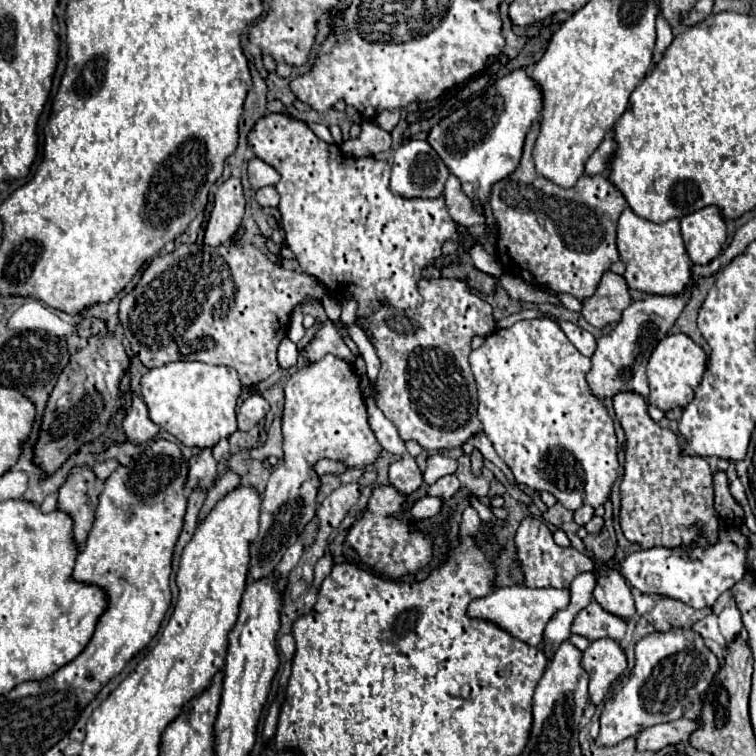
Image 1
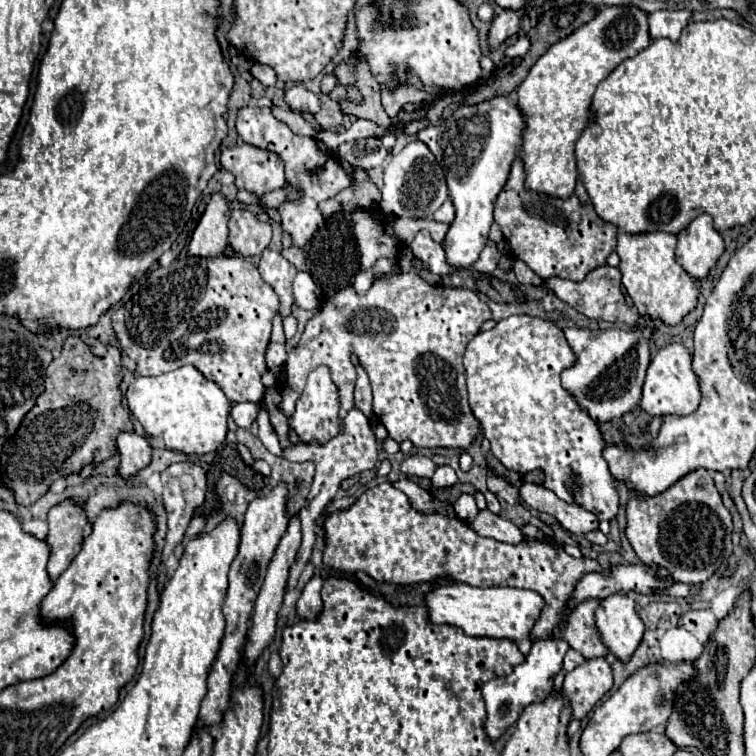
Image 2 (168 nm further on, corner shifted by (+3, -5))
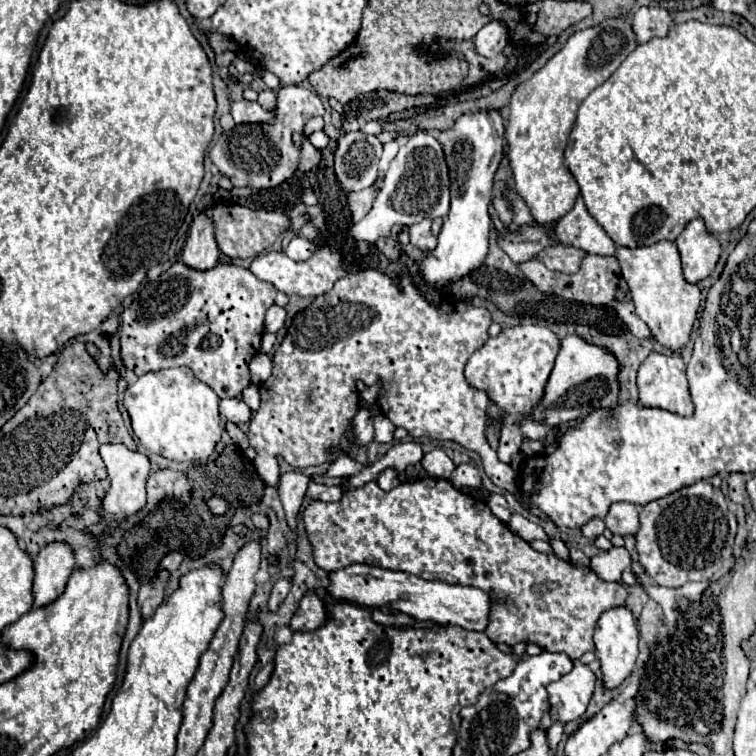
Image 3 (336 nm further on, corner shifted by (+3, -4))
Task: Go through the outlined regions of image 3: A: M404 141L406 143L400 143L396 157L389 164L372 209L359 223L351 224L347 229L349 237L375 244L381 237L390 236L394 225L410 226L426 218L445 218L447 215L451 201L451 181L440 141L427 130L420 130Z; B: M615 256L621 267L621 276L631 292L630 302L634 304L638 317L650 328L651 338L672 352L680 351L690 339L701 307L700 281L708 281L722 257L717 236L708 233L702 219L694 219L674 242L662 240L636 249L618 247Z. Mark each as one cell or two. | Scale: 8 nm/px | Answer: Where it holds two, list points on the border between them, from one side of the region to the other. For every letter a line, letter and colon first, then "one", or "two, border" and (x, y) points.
A: one
B: two, border (673, 242), (680, 257), (681, 275), (688, 282), (699, 285)

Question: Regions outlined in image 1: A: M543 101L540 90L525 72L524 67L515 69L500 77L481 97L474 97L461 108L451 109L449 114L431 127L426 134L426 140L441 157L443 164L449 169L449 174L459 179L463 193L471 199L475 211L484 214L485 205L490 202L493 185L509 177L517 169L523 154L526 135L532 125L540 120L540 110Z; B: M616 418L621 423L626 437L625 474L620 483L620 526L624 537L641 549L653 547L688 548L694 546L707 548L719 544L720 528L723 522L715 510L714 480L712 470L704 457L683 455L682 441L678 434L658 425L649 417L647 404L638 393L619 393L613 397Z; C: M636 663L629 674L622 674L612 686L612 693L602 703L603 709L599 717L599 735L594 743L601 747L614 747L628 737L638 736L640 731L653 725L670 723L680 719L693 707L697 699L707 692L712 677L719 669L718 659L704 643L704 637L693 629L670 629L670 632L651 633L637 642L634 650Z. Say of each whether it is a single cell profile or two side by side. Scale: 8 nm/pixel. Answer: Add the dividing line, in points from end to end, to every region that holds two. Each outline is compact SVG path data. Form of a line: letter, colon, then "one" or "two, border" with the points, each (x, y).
A: one
B: one
C: one

